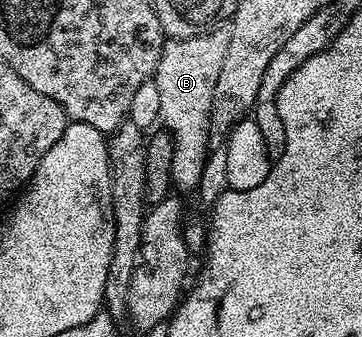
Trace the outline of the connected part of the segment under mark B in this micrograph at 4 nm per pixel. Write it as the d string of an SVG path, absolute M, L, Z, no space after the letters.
M220 26L204 36L168 39L161 50L161 58L153 79L157 90L161 90L159 119L162 127L175 139L171 182L176 189L195 190L201 182L202 170L209 155L207 127L213 102L213 86L217 86L217 74L221 74L225 53L229 51L230 37L230 31Z

